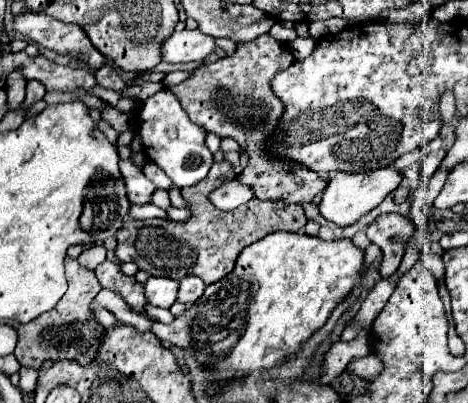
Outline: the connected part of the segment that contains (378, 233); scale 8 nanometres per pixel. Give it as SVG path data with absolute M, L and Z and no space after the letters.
M385 214L379 216L369 228L367 228L367 238L377 244L383 252L381 260L381 276L387 278L391 276L405 254L405 246L409 238L413 236L415 224L399 214Z

